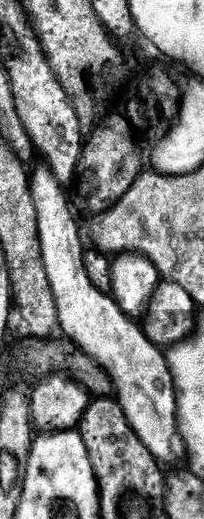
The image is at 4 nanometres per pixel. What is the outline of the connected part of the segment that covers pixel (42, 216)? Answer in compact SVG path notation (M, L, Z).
M46 167L30 174L31 190L33 191L33 207L37 207L37 227L41 235L41 253L48 272L50 287L53 289L53 297L57 301L57 313L60 330L70 341L74 342L85 354L95 359L103 368L109 379L113 390L114 400L125 411L125 419L133 427L133 431L149 447L149 451L156 459L164 459L177 449L177 398L175 396L175 380L171 377L171 369L167 365L164 350L154 345L143 333L142 324L135 325L132 318L121 307L110 293L98 290L89 280L86 274L82 252L79 246L83 243L83 237L79 234L79 225L75 222L75 213L63 194L65 185L58 182L53 171Z

